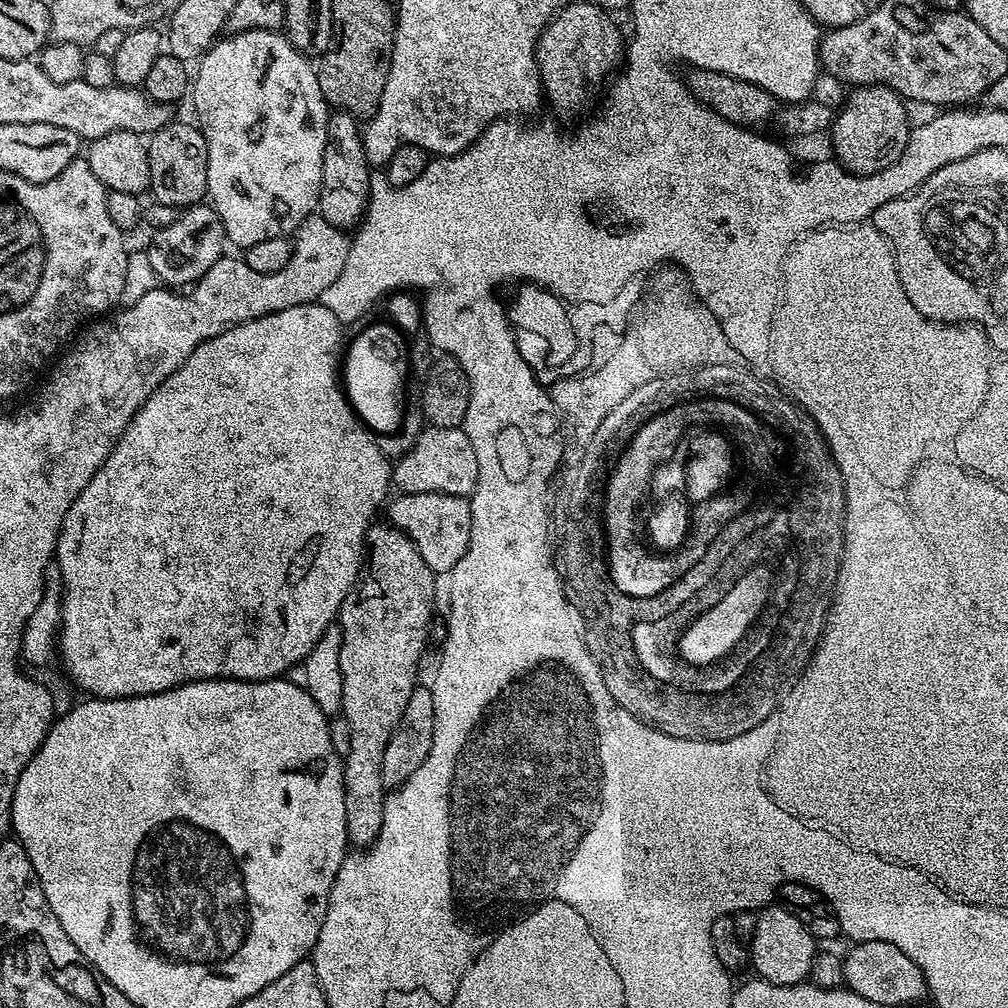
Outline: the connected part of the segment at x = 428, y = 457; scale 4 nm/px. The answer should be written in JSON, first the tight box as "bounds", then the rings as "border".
{"bounds":[390,427,478,497],"border":[[[425,427],[414,446],[395,461],[390,480],[401,493],[458,495],[471,497],[478,482],[478,454],[470,446],[470,438],[459,428]]]}

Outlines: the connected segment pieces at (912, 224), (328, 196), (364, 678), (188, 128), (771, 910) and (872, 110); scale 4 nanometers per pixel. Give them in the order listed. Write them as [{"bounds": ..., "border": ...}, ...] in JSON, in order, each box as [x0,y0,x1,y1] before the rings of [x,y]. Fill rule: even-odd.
[{"bounds":[870,185,978,322],"border":[[[924,185],[909,196],[899,196],[886,202],[886,206],[878,206],[870,222],[889,240],[902,289],[906,290],[907,298],[922,315],[937,322],[968,322],[978,303],[976,296],[972,296],[972,288],[968,288],[960,276],[952,276],[952,272],[948,272],[948,268],[936,260],[936,252],[928,248],[928,240],[924,240],[924,232],[920,232],[920,208],[924,207],[924,196],[928,189]]]},{"bounds":[318,111,370,229],"border":[[[333,111],[328,117],[326,126],[326,150],[322,158],[322,186],[320,187],[320,203],[318,215],[326,218],[336,228],[351,229],[351,224],[359,225],[365,215],[370,199],[370,165],[364,153],[364,141],[362,139],[362,128],[357,117],[351,116],[349,112]]]},{"bounds":[338,522,437,846],"border":[[[374,522],[364,535],[364,559],[356,586],[350,593],[350,602],[340,607],[338,623],[341,628],[341,653],[338,665],[342,674],[342,715],[350,722],[350,754],[343,757],[344,797],[346,798],[346,830],[349,845],[371,846],[382,830],[382,814],[386,789],[382,782],[382,753],[386,742],[406,710],[410,694],[418,687],[416,671],[428,642],[428,623],[432,620],[432,599],[436,596],[437,577],[422,560],[411,538],[388,522]]]},{"bounds":[147,122,208,210],"border":[[[170,122],[157,132],[151,133],[147,141],[150,158],[150,196],[155,203],[174,206],[178,210],[199,204],[208,195],[208,159],[206,138],[199,127],[192,124]]]},{"bounds":[750,906,818,984],"border":[[[779,906],[761,908],[756,912],[756,925],[750,941],[750,968],[759,979],[771,984],[802,984],[809,979],[812,959],[818,954],[816,937]]]},{"bounds":[830,84,910,176],"border":[[[866,84],[851,89],[848,105],[835,113],[830,125],[835,159],[853,176],[873,176],[890,167],[906,150],[910,131],[905,101],[884,84]]]}]

